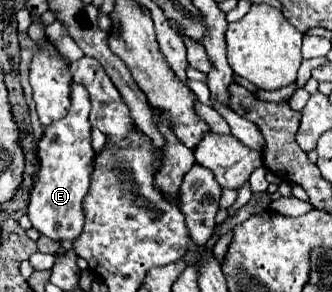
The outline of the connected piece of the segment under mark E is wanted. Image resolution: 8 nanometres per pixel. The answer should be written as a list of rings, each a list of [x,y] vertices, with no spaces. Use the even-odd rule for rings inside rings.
[[[72,82],[72,106],[66,118],[52,122],[44,130],[42,140],[38,142],[38,156],[40,156],[40,176],[38,184],[30,194],[28,204],[28,218],[32,226],[46,234],[52,240],[76,240],[82,232],[84,214],[82,214],[82,200],[90,186],[90,172],[92,172],[92,146],[90,146],[90,94],[84,84]]]

